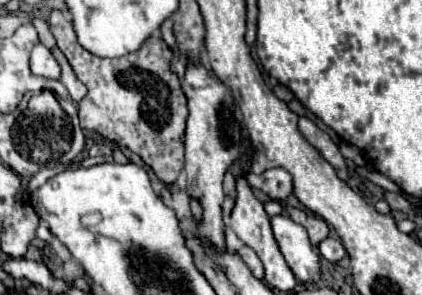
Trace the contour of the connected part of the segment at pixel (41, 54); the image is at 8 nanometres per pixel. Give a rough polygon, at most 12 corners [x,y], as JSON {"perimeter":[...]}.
{"perimeter":[[43,44],[31,52],[31,72],[59,80],[61,68]]}

